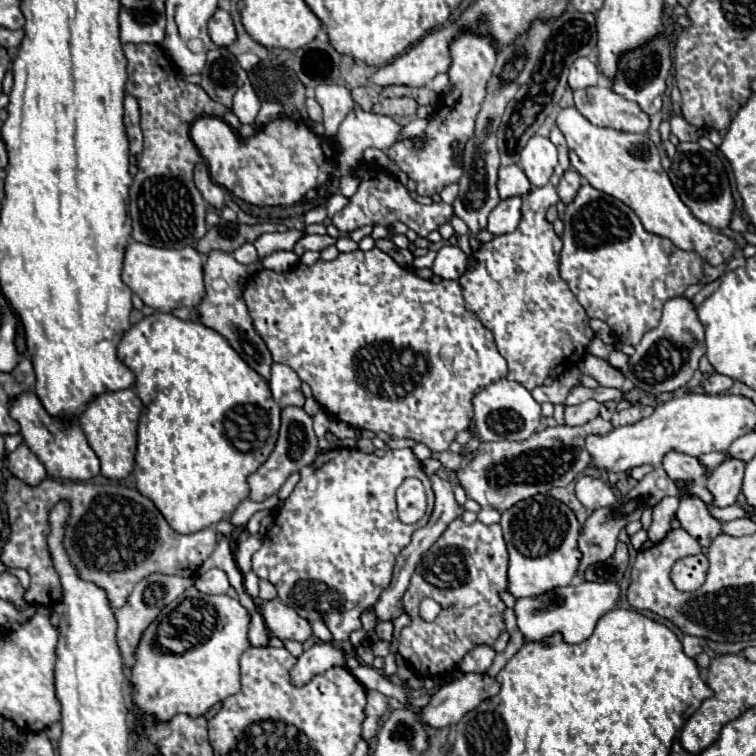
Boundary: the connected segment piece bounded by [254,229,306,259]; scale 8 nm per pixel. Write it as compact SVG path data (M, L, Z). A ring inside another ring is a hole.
M288 229L284 233L264 233L260 239L254 241L254 247L258 251L258 257L264 259L276 251L292 251L294 245L304 237L304 231L298 229Z

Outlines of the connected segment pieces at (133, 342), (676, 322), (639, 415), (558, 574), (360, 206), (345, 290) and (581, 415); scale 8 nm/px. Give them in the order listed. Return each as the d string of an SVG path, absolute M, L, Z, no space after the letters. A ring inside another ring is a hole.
M152 313L150 317L144 317L140 323L132 325L130 331L124 333L124 337L118 345L118 357L134 373L134 377L136 377L134 391L142 399L143 404L143 410L138 421L138 447L136 447L136 459L134 459L136 465L132 471L136 489L144 497L148 497L156 505L156 509L164 515L168 525L182 535L202 531L204 527L210 527L210 525L230 517L232 511L240 505L240 501L248 497L248 477L258 471L258 467L268 459L268 455L274 451L274 445L278 441L280 407L272 399L268 383L260 375L256 375L256 371L252 371L244 363L244 359L240 359L240 355L236 355L236 351L230 347L230 343L220 333L212 331L210 327L204 327L202 323L182 321L182 319L174 317L172 313Z
M684 297L666 301L660 325L646 331L634 349L636 353L628 359L626 371L626 377L634 383L634 387L652 395L686 387L692 373L698 369L700 357L704 355L704 327L698 321L692 303Z
M642 403L630 405L628 409L624 409L624 411L618 413L618 423L620 423L620 425L636 423L636 421L640 421L640 419L644 419L644 417L650 417L652 411L654 411L654 407L650 407L650 405L642 405Z
M534 495L530 499L524 499L502 513L500 527L504 531L504 541L508 545L510 553L510 567L508 567L508 591L514 597L528 597L528 595L540 595L544 591L550 591L552 587L562 587L572 583L576 569L580 565L580 549L578 549L578 537L580 537L580 525L570 507L566 507L562 501L550 497L550 495Z
M362 163L358 167L358 171L354 171L362 179L362 183L360 183L358 191L354 193L354 197L350 199L350 203L332 217L332 225L338 231L352 233L354 229L364 227L364 225L390 225L390 223L402 221L412 231L416 231L420 237L428 237L428 233L436 231L442 223L446 223L452 217L452 205L446 205L446 203L432 203L432 205L416 203L408 195L406 187L394 175L390 175L386 169L384 169L384 185L382 185L382 171L370 171L370 169L382 169L382 167L376 165L376 163Z
M380 249L372 251L352 251L352 253L340 253L334 261L316 261L312 267L306 265L296 265L286 273L276 273L270 269L260 269L256 275L252 275L246 283L244 291L244 301L248 305L248 313L252 317L252 325L258 331L258 335L264 339L266 347L272 353L274 363L282 363L292 367L304 383L312 387L314 399L324 407L334 419L340 419L348 423L354 429L368 429L368 431L384 431L390 437L404 437L404 439L414 439L416 443L424 443L430 451L446 451L448 445L454 441L458 431L468 429L468 415L472 415L472 395L480 389L486 387L488 383L506 377L506 359L500 355L496 349L496 343L492 339L492 333L482 327L482 323L466 311L464 299L462 299L462 289L458 281L426 281L414 275L414 271L400 267L390 255L386 255Z
M588 399L580 405L568 405L564 407L564 421L566 425L584 425L586 421L598 415L598 409L600 409L600 403L596 403L594 399Z

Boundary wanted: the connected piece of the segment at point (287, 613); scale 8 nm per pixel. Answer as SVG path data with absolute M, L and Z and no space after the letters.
M270 599L260 607L260 613L266 621L266 627L270 633L282 641L292 639L292 641L308 641L312 633L312 625L302 619L294 609L284 605L280 599Z

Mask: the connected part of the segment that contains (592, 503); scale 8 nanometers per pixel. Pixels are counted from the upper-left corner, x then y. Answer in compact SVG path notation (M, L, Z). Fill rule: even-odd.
M582 477L576 481L576 497L586 509L600 509L600 507L610 507L616 503L614 491L600 479L594 477Z

